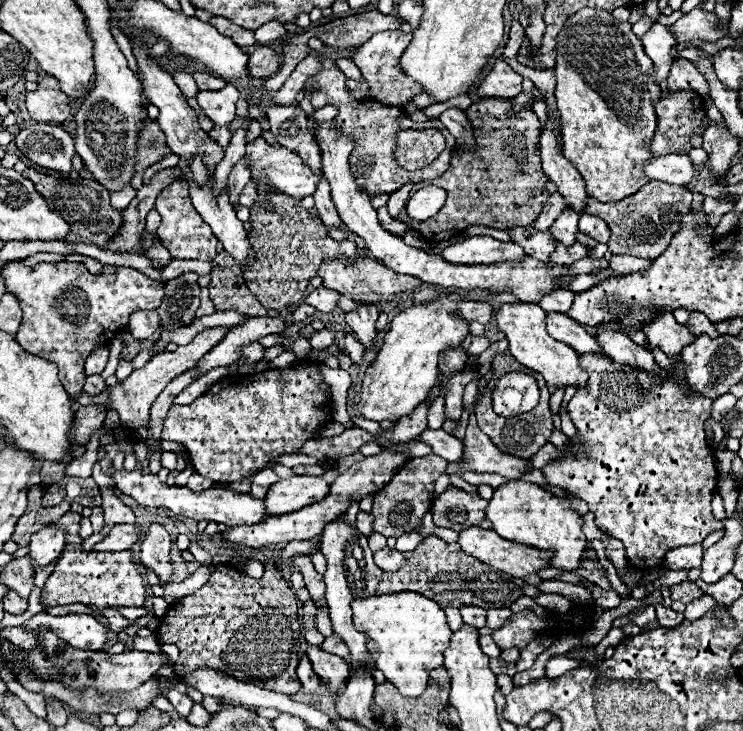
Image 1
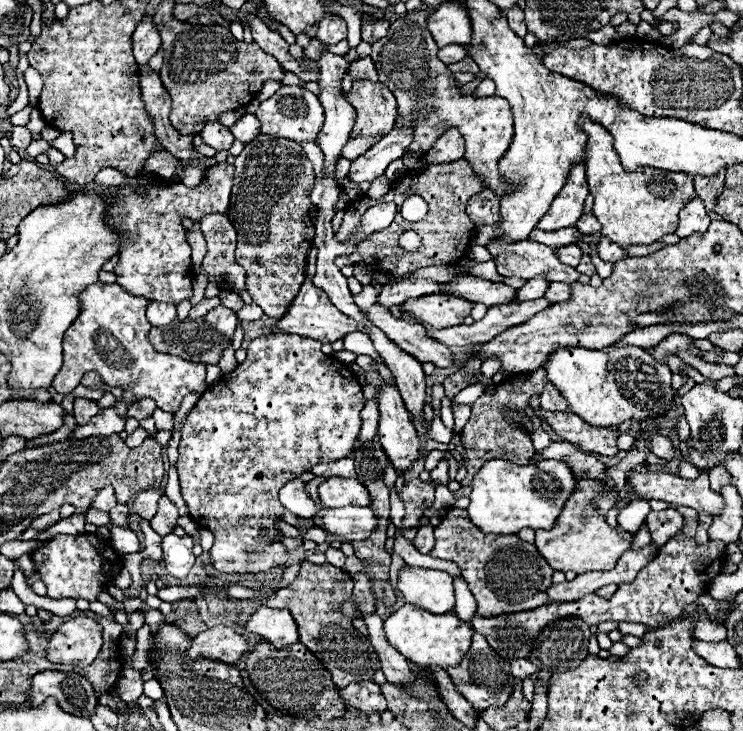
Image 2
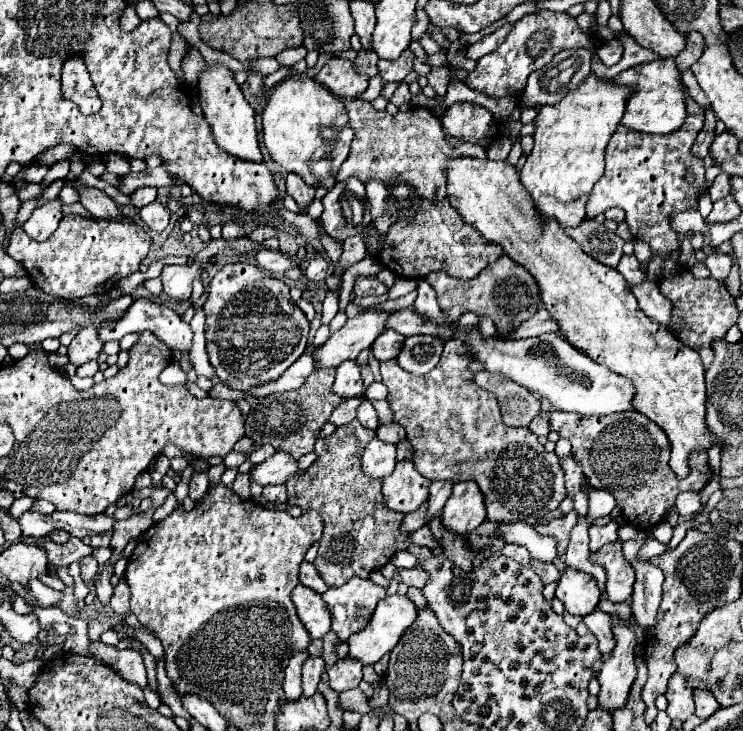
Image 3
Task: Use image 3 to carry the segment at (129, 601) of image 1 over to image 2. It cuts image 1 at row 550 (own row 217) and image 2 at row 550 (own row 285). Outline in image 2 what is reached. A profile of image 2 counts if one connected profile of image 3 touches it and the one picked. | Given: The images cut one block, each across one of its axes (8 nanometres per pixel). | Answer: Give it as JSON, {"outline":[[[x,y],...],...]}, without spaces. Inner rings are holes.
{"outline":[[[56,534],[52,540],[44,542],[32,552],[32,562],[36,572],[40,572],[42,582],[46,584],[46,596],[54,600],[84,598],[94,602],[98,600],[98,594],[104,590],[104,586],[114,580],[122,568],[122,558],[112,550],[112,546],[98,538],[94,544],[88,534]]]}

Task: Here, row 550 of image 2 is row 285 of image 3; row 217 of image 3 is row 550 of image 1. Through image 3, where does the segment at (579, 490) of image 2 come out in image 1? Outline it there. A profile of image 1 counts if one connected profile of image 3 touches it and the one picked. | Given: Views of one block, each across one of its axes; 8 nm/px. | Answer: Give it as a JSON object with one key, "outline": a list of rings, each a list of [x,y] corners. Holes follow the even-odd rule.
{"outline":[[[472,526],[458,536],[460,550],[468,556],[476,556],[484,564],[490,564],[514,578],[524,578],[548,566],[552,552],[540,552],[526,548],[524,544],[508,544],[508,540],[496,536],[492,530]]]}

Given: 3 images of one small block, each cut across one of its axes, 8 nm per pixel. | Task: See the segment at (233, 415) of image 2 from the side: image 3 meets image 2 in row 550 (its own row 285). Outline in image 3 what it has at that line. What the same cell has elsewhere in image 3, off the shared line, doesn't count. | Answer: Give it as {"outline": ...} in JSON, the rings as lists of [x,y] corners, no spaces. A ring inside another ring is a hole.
{"outline":[[[228,264],[224,266],[210,282],[208,298],[204,302],[204,314],[208,324],[208,342],[206,352],[210,358],[210,364],[216,370],[216,376],[220,382],[232,390],[250,390],[256,384],[266,384],[272,380],[278,380],[286,368],[290,368],[306,348],[308,340],[308,320],[302,314],[302,310],[292,302],[290,288],[284,280],[272,278],[264,274],[258,266],[252,264]]]}

